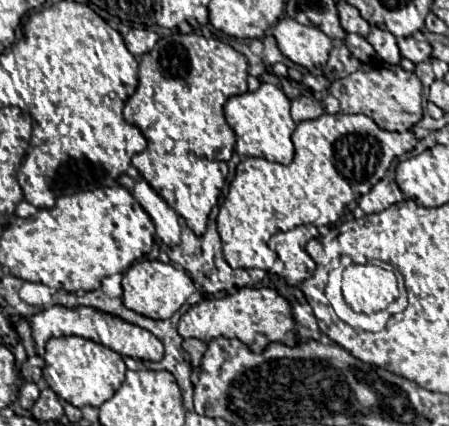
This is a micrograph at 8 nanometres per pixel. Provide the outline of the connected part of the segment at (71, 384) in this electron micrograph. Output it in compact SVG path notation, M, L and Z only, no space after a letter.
M60 336L50 338L46 344L44 354L44 378L48 386L66 402L74 404L76 408L84 406L102 406L106 400L114 396L114 392L124 382L126 364L118 352L98 342L80 338L80 336Z

